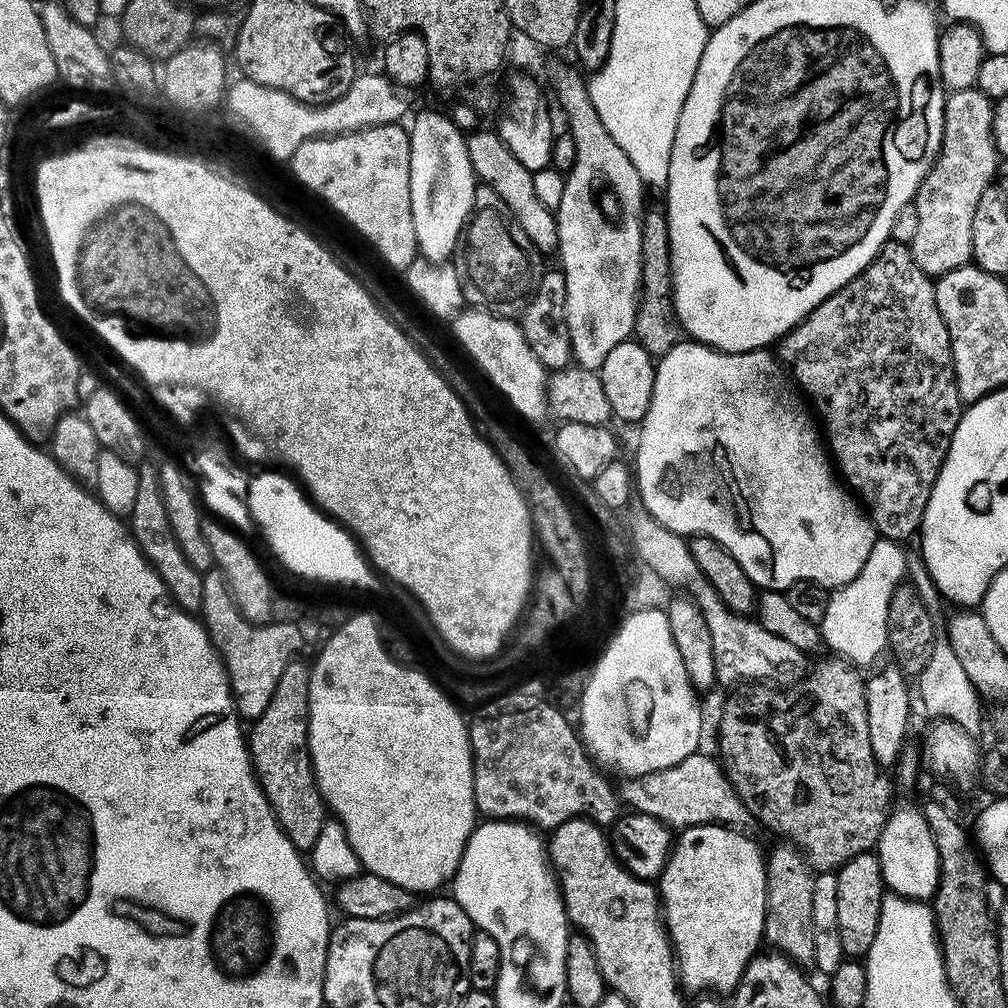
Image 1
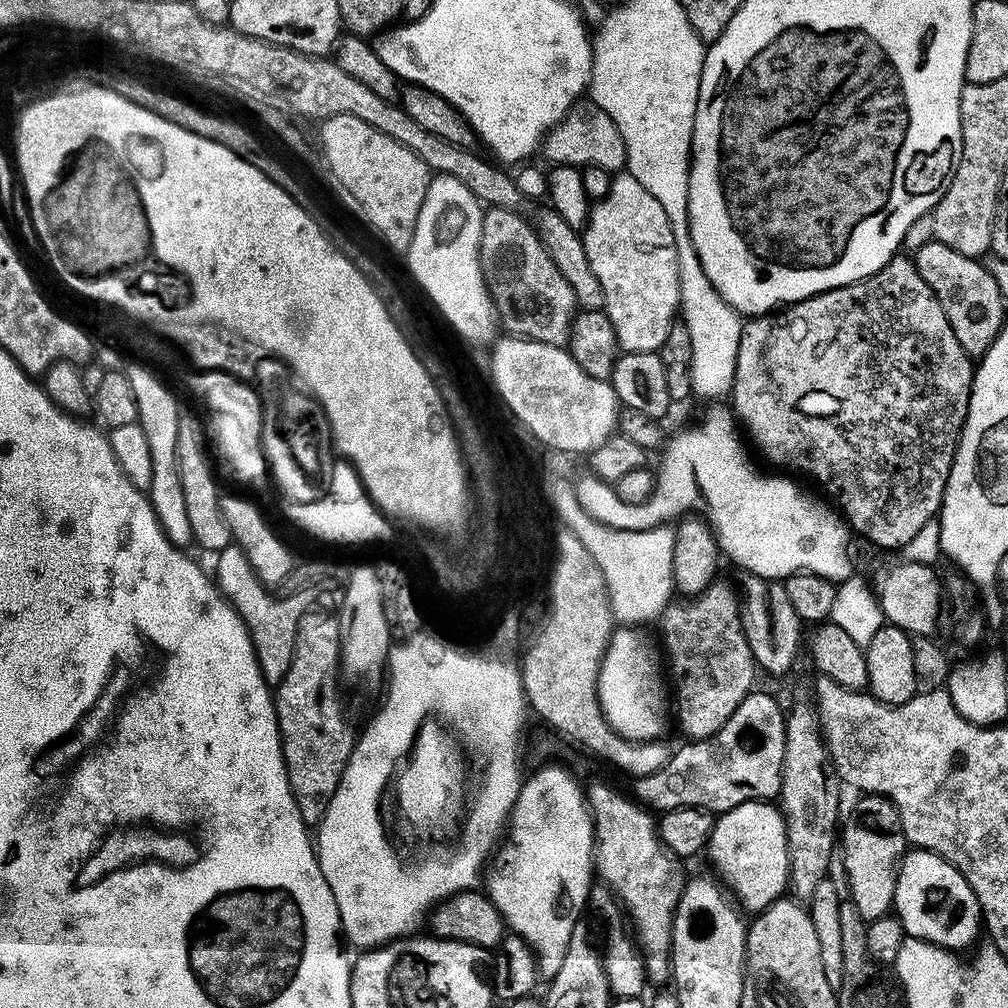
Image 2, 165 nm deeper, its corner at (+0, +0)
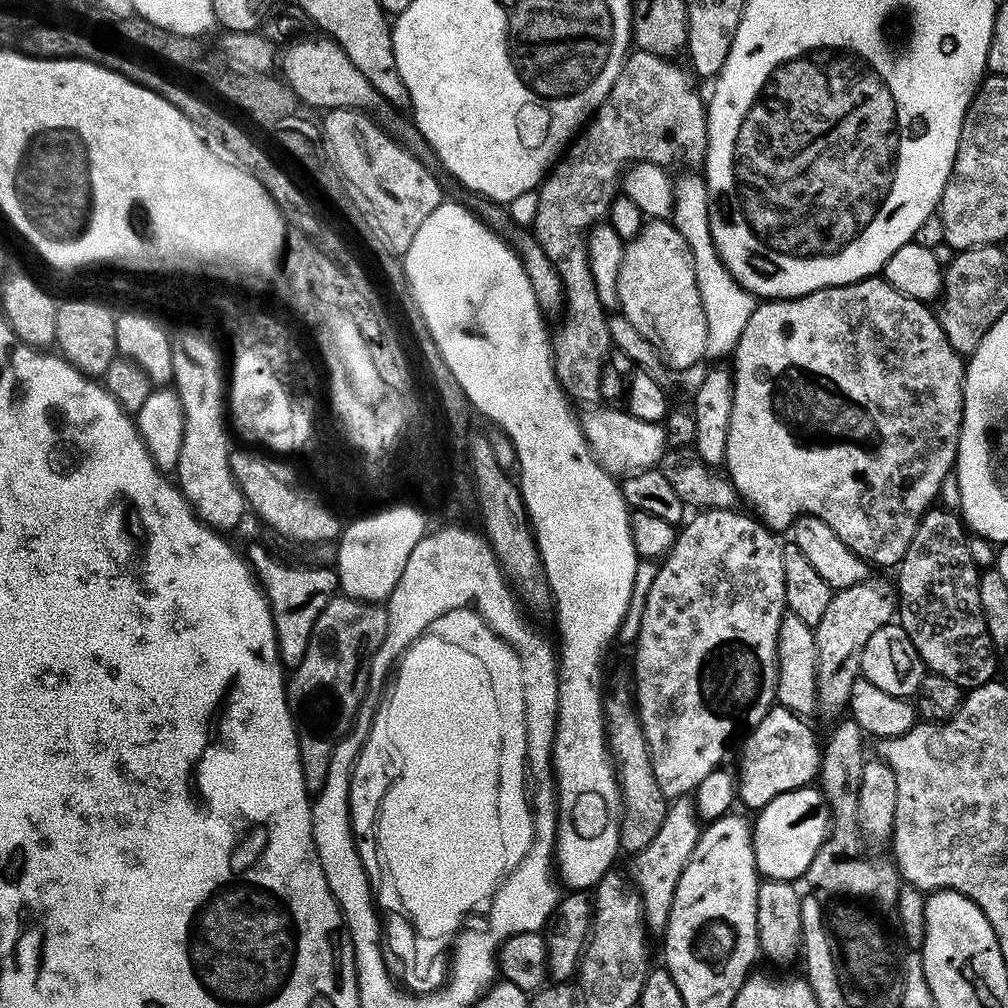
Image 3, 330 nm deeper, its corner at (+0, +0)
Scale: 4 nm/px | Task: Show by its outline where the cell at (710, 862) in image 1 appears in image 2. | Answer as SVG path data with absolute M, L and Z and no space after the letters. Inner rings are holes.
M762 800L742 802L742 806L734 806L734 810L719 813L708 839L707 856L710 863L716 864L715 875L730 892L732 887L735 903L745 913L763 912L775 900L781 899L788 888L790 858L784 815L775 803Z

